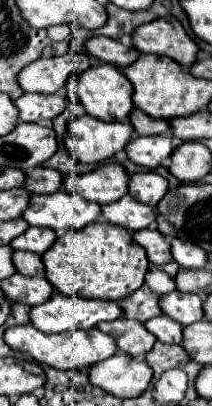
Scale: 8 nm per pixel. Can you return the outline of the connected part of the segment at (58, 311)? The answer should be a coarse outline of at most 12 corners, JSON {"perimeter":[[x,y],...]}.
{"perimeter":[[54,293],[32,307],[44,333],[92,329],[122,317],[118,301]]}

